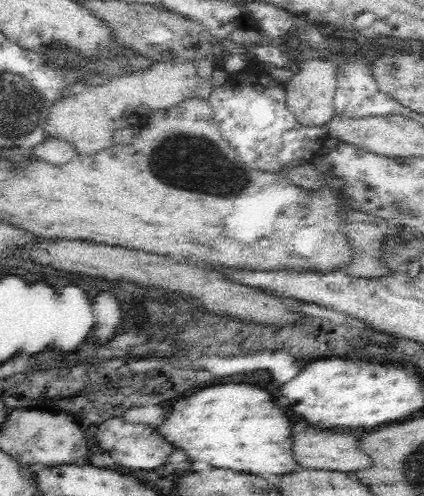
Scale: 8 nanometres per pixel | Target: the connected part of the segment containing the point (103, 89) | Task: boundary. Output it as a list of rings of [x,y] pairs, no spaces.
[[[191,61],[156,63],[151,69],[128,72],[120,77],[114,77],[108,84],[97,86],[82,86],[78,89],[81,94],[67,93],[65,98],[57,100],[48,108],[47,121],[44,126],[44,138],[58,138],[73,145],[74,152],[81,156],[93,156],[103,149],[109,148],[112,135],[117,129],[135,125],[141,117],[155,111],[168,109],[189,97],[209,98],[212,93],[210,80],[199,80],[195,71],[195,64]]]

